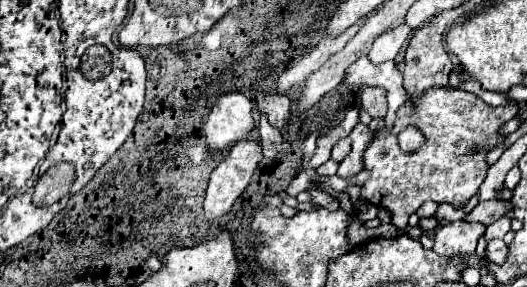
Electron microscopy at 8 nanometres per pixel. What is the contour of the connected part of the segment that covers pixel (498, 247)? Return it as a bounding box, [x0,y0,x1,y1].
[487,239,509,265]

